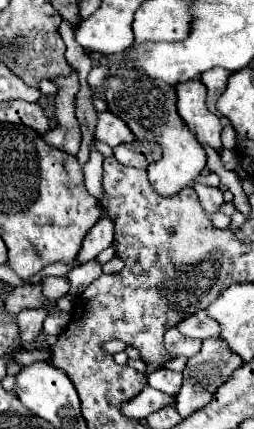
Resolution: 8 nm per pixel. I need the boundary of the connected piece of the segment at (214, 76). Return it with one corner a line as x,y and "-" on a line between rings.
215,67
215,69
211,69
211,71
207,71
207,73
201,75
201,81
203,81
205,87
207,87
207,107
209,107
213,113
217,113
219,117
221,117
221,113
215,109
215,99
217,99
217,97
223,93
223,89
227,87
229,77
231,77
231,73
227,73
227,71
221,69
221,67

